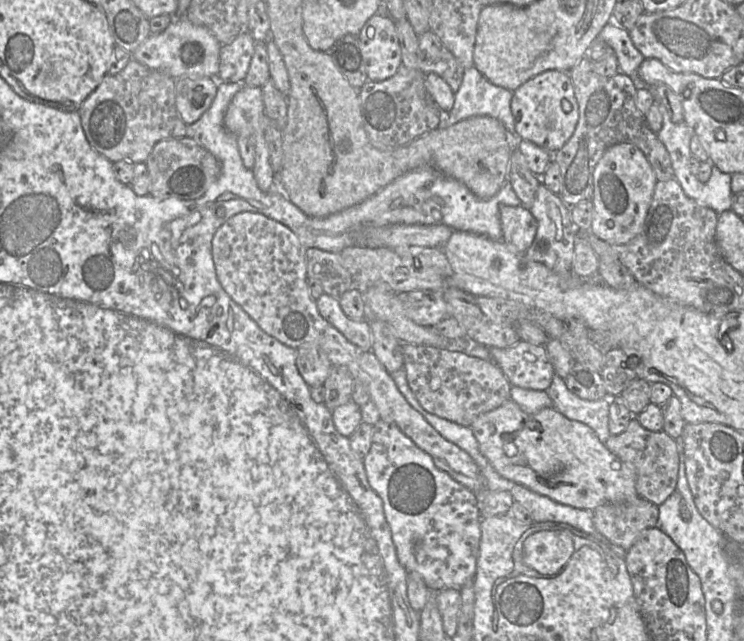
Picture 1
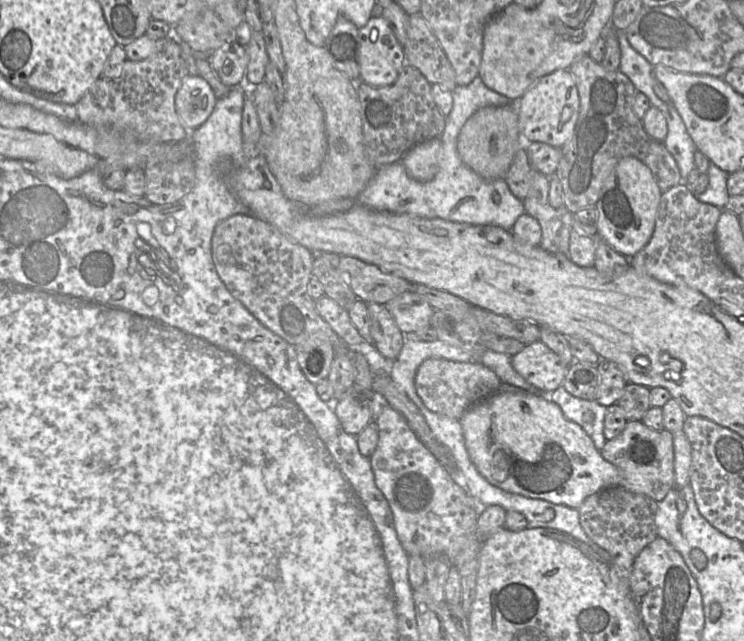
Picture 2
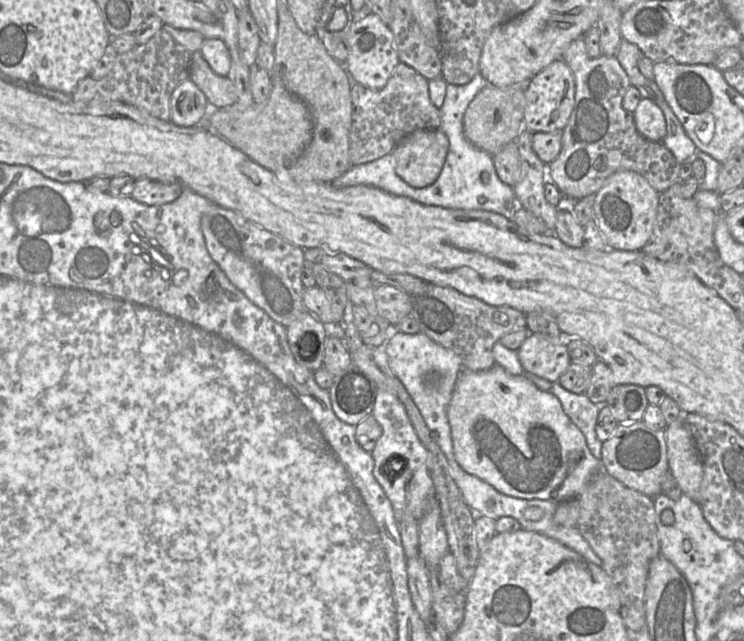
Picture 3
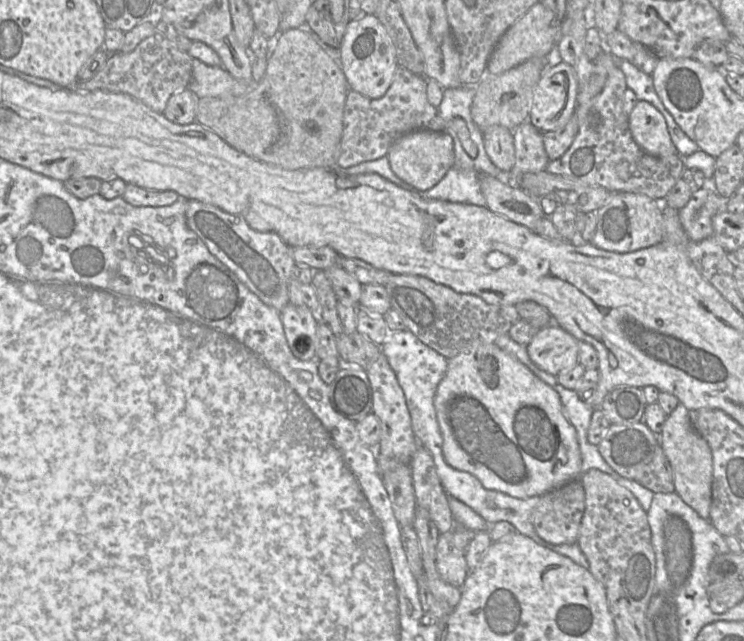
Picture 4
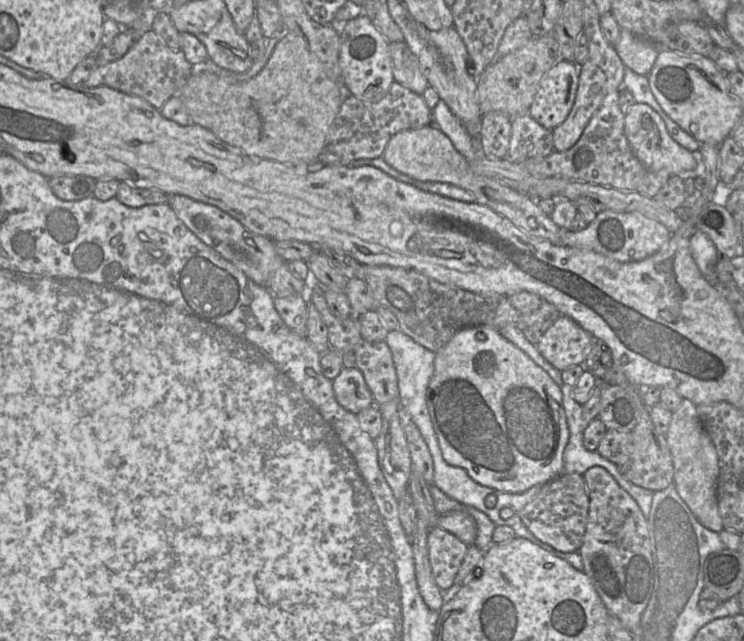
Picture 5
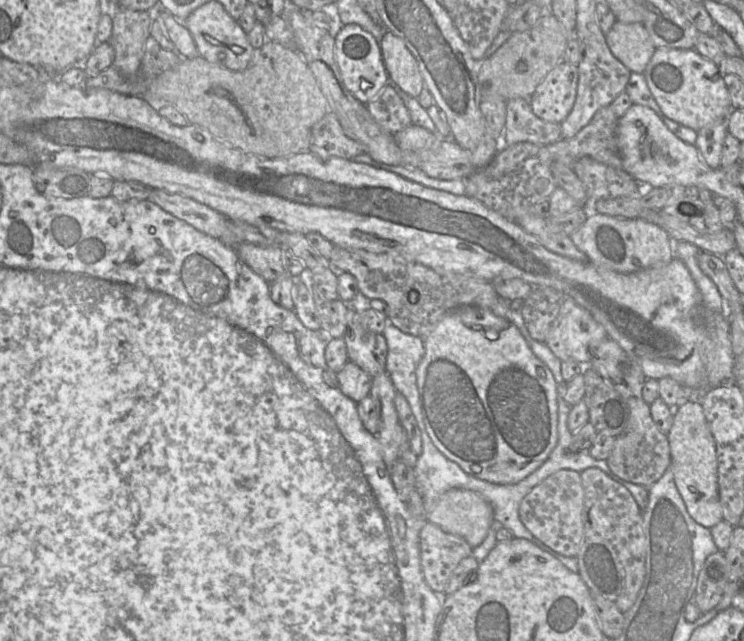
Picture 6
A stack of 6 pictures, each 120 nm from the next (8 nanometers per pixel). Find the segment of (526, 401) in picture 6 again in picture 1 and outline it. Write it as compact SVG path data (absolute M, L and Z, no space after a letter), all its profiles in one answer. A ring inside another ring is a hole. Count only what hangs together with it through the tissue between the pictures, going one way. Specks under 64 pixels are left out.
M509 399L498 408L479 415L470 428L481 454L498 474L558 503L594 510L605 503L630 502L639 497L635 488L634 468L612 454L589 426L569 420L553 407L529 414Z

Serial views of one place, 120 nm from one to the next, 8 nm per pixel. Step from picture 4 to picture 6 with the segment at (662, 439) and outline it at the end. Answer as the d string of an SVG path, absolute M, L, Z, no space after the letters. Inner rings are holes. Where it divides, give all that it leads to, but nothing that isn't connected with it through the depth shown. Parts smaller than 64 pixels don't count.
M700 400L686 401L673 409L673 423L667 436L675 485L689 515L698 524L710 529L723 520L715 441Z

